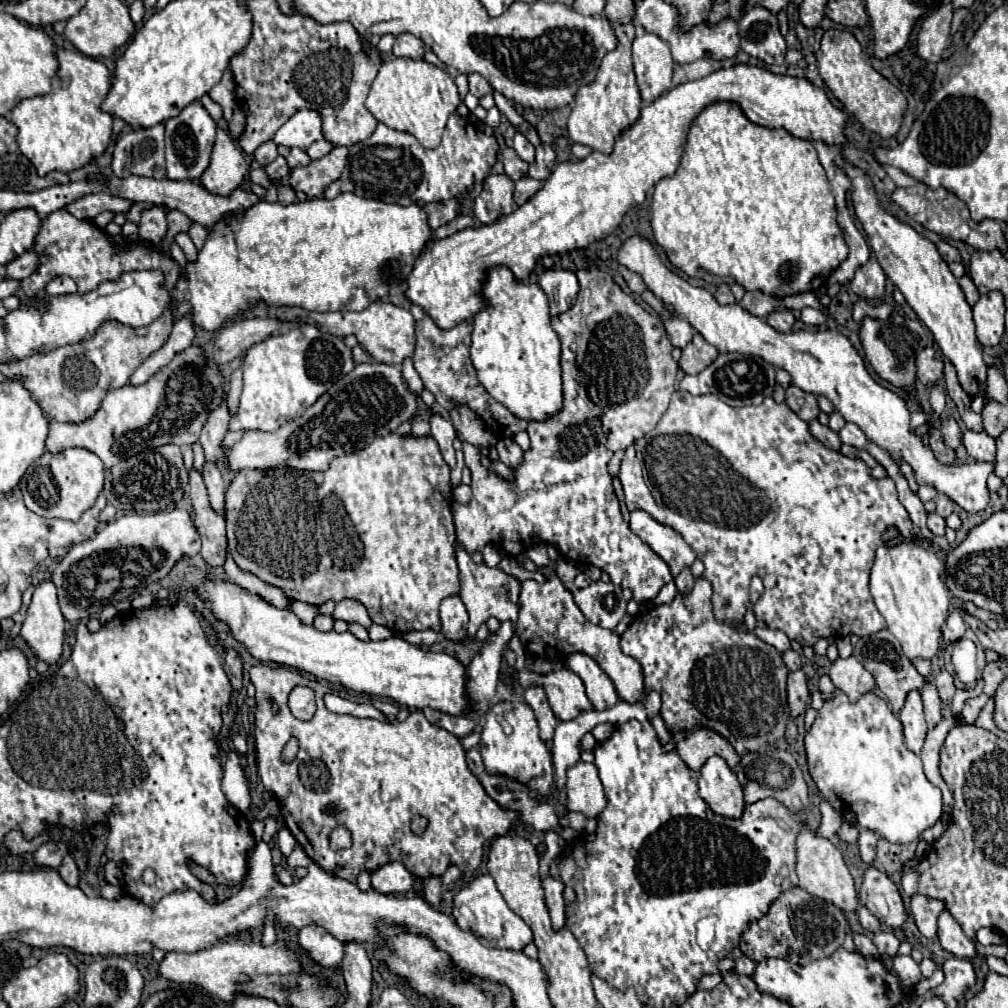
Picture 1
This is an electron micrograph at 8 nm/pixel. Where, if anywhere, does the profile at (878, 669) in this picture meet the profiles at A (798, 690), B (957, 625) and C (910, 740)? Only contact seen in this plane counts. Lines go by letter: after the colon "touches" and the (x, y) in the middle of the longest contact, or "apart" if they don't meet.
A: apart
B: apart
C: touches (905, 698)

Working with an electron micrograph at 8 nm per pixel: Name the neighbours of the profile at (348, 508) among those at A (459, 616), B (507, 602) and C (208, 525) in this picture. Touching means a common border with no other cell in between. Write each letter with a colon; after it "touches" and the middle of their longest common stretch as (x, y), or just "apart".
A: touches (439, 614)
B: touches (458, 568)
C: touches (225, 531)

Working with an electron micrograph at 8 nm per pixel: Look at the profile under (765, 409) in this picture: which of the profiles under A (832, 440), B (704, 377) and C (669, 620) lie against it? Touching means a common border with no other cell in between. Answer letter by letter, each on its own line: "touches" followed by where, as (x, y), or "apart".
A: touches (819, 440)
B: touches (722, 399)
C: touches (711, 606)

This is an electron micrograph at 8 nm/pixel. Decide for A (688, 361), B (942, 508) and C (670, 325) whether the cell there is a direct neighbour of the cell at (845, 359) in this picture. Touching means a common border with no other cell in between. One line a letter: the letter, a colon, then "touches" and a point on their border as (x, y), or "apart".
A: touches (707, 341)
B: touches (948, 497)
C: touches (687, 321)

